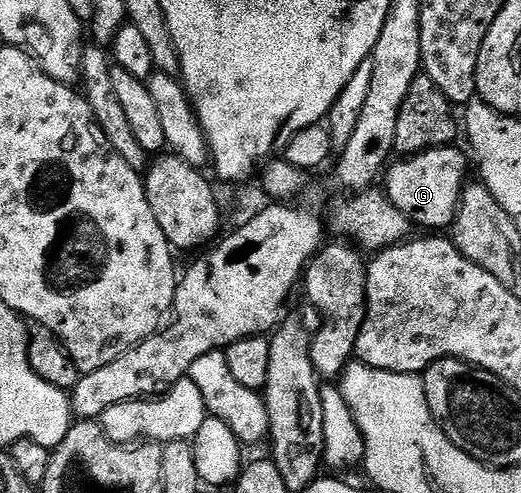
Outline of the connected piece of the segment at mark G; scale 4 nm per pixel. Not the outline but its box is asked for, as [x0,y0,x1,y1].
[386,147,469,231]

